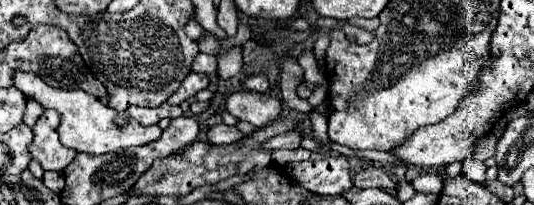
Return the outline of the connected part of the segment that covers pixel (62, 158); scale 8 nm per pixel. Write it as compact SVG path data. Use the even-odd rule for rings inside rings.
M47 109L33 127L35 139L29 151L45 171L61 173L71 163L71 159L75 159L77 151L61 145L57 127L59 127L59 113L55 113L55 109Z

